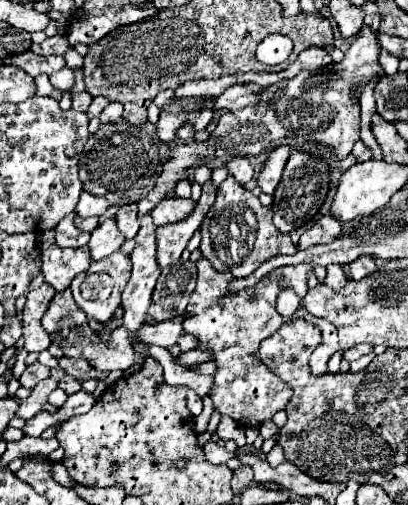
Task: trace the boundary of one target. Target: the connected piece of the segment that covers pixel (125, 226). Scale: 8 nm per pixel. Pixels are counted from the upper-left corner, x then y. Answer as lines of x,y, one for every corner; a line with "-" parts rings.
135,203
123,205
117,209
117,227
127,239
135,237
135,233
139,231
139,219
137,219
137,205

